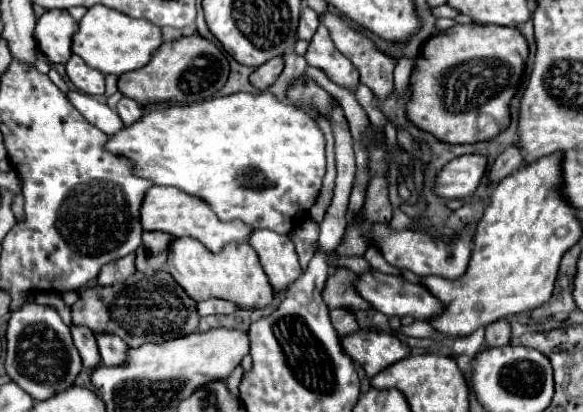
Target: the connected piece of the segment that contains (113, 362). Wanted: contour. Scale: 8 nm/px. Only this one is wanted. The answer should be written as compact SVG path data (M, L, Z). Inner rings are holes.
M95 334L97 336L97 346L99 346L99 356L101 356L101 364L105 366L117 366L125 362L125 352L127 352L127 344L115 336L115 334Z

